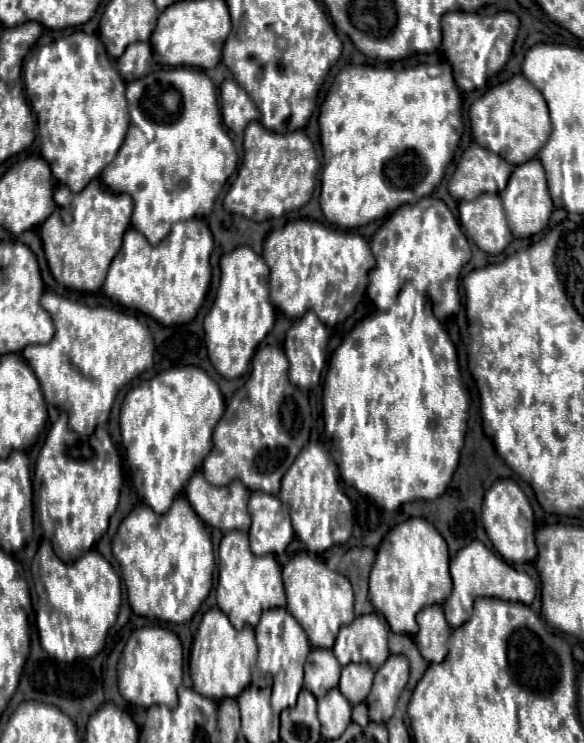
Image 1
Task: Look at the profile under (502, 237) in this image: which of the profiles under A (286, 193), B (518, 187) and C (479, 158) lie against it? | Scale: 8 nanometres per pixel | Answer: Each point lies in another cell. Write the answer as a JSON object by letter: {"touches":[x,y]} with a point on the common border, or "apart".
{"A":"apart","B":{"touches":[508,227]},"C":{"touches":[469,200]}}

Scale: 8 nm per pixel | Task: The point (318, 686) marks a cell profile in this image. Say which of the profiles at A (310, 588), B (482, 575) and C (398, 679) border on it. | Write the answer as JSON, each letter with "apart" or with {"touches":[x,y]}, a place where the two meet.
{"A":{"touches":[322,647]},"B":"apart","C":"apart"}

